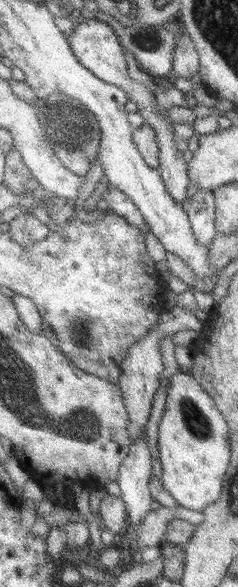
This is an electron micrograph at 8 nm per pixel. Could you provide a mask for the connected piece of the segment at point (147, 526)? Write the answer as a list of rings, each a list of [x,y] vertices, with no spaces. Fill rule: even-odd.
[[[162,505],[155,510],[152,509],[134,530],[136,544],[132,549],[137,549],[139,553],[144,547],[161,545],[168,528],[168,522],[175,518],[189,521],[189,523],[198,526],[205,521],[205,514],[181,505],[179,505],[179,509],[169,509]]]

